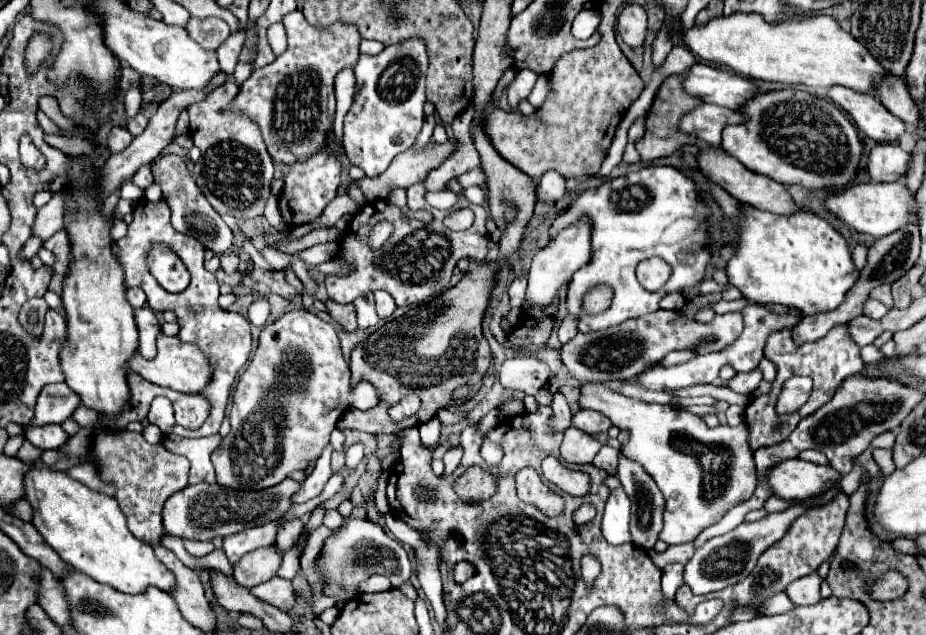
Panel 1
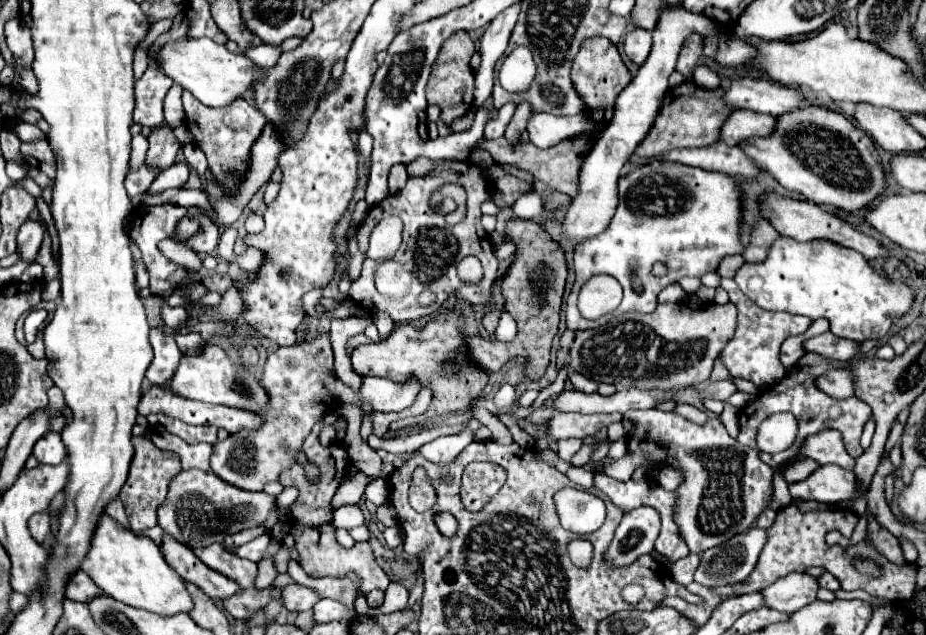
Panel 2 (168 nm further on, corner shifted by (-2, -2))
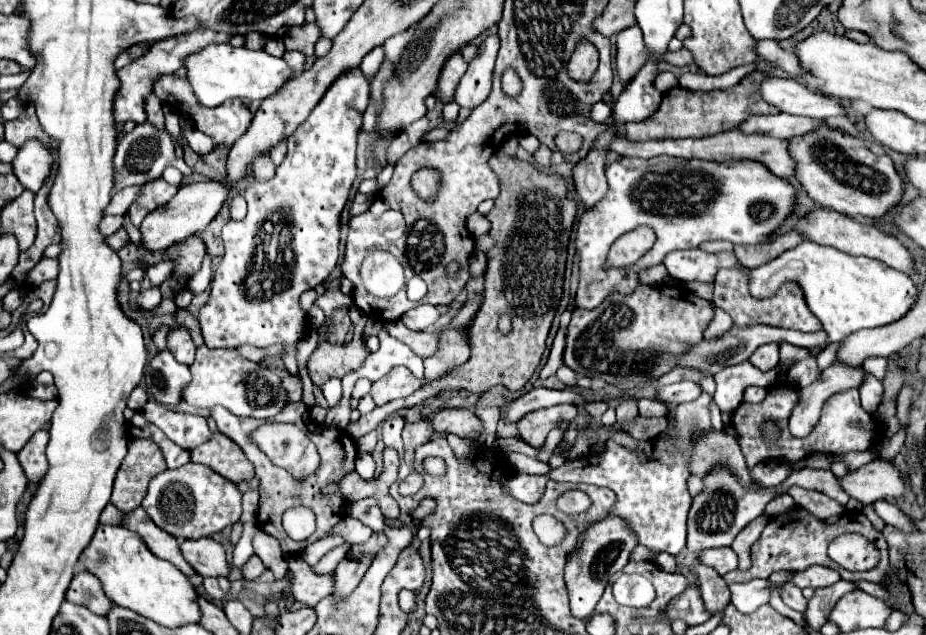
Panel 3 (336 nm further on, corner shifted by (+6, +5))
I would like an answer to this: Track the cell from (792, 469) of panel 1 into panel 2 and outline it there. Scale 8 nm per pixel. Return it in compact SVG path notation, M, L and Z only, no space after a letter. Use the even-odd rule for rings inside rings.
M823 465L817 471L813 471L807 479L789 487L793 497L831 505L853 499L859 489L861 485L857 483L855 473L839 465Z

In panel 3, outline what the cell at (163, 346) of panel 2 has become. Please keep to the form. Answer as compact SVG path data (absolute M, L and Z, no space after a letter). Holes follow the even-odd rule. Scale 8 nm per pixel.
M161 350L145 368L145 386L151 398L167 408L175 408L181 400L181 388L191 380L185 364L179 364L169 350Z

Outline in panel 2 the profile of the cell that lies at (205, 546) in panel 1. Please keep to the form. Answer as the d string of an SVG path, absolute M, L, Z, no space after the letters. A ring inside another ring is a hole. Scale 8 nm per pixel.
M213 543L211 547L201 547L199 551L193 551L193 553L213 571L225 575L227 579L235 579L239 587L243 589L253 587L255 575L257 575L257 563L229 553L221 543Z

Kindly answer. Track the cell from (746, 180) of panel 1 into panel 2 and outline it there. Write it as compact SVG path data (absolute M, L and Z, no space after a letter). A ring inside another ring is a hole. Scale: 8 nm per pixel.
M769 193L769 195L763 199L761 209L763 209L763 215L769 219L769 223L771 223L781 235L787 235L787 237L791 237L791 239L795 239L795 241L827 239L827 241L839 243L841 247L859 251L859 253L865 255L867 259L885 259L885 257L889 257L887 249L883 249L877 239L859 233L859 231L853 229L849 223L845 223L845 221L841 221L839 217L835 217L835 215L823 211L819 205L815 205L815 203L811 203L811 201L795 201L795 199L787 199L787 197Z

